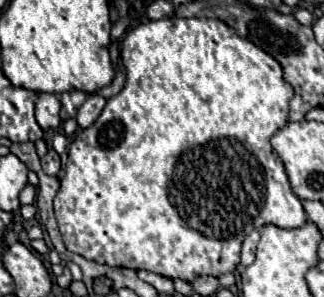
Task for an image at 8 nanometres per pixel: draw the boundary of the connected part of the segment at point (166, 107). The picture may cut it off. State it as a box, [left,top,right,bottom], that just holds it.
[55,17,307,281]

